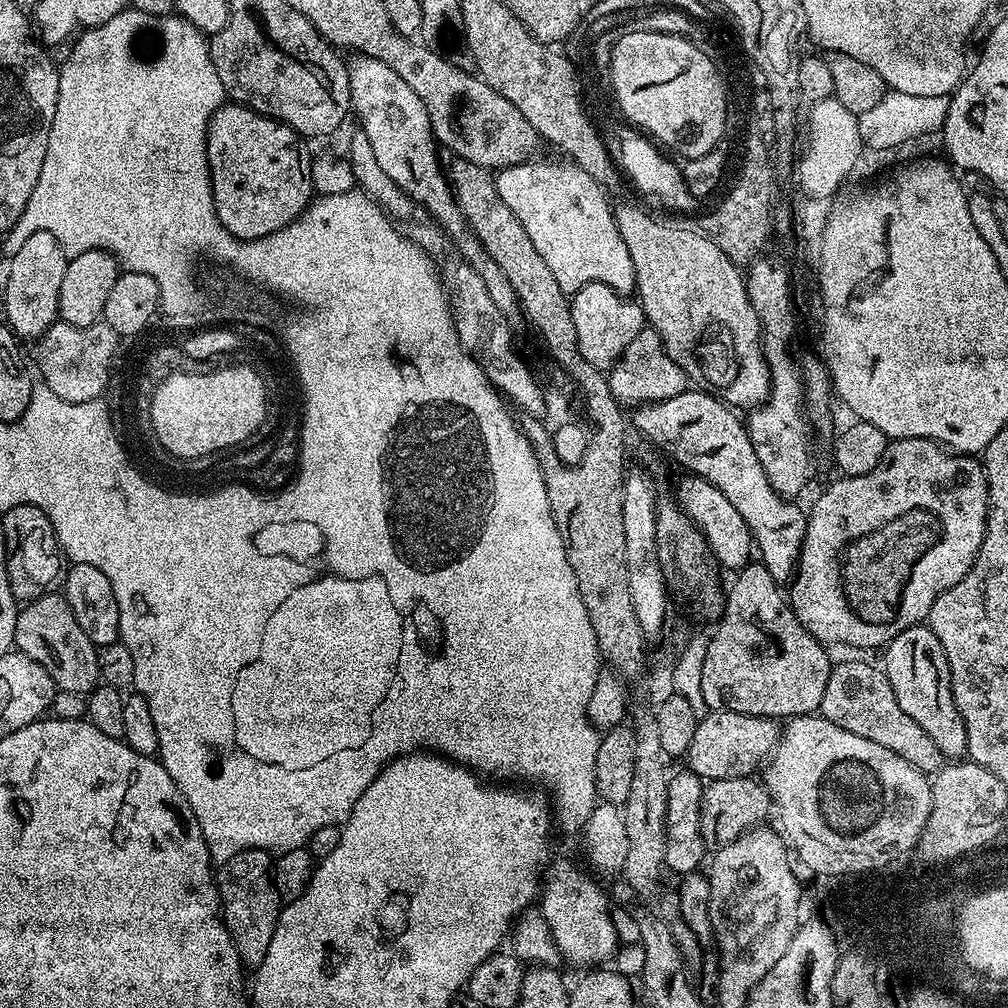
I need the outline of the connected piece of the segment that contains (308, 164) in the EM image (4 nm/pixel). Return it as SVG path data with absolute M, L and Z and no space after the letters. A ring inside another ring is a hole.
M235 102L225 103L208 124L208 165L212 179L214 206L222 226L239 240L257 240L282 230L304 213L314 196L311 180L313 157L304 149L305 141L288 124L264 116Z

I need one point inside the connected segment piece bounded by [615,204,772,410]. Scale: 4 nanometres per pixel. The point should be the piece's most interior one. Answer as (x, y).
(697, 300)

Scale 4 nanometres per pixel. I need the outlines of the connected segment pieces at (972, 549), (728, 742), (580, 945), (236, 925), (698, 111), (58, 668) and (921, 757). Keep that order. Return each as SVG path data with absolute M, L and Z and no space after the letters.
M902 438L892 440L888 445L886 454L882 454L882 462L870 470L870 474L861 476L844 476L839 478L816 500L812 512L807 513L808 525L804 531L804 541L800 547L800 562L798 571L790 581L790 603L796 616L812 633L812 637L825 646L832 644L849 644L852 648L883 649L902 630L913 628L915 624L924 624L927 621L934 602L950 586L962 582L962 578L975 562L976 555L986 534L988 525L988 479L984 473L983 463L975 455L957 454L947 447L941 446L935 440L922 438Z
M709 710L696 721L694 739L690 741L686 757L687 771L693 772L705 782L752 776L763 769L766 761L776 751L781 731L781 725L771 716Z
M555 860L550 864L550 875L538 900L538 904L541 904L538 911L543 916L561 957L572 964L588 964L584 966L600 966L611 961L617 953L618 941L616 942L616 924L608 909L607 894L570 861Z
M251 848L234 854L234 858L218 868L222 919L228 927L228 933L232 935L241 965L248 970L254 970L260 965L262 958L266 958L270 938L274 938L274 926L280 917L282 901L274 886L273 867L274 860L269 853Z
M626 34L626 38L619 39L617 45L611 46L610 57L610 72L612 72L610 92L620 116L628 124L647 134L669 153L676 152L672 154L687 160L698 159L707 154L710 148L718 145L724 128L729 125L728 113L724 111L724 96L721 95L720 80L716 80L716 72L712 72L712 64L708 64L708 60L704 60L704 56L696 52L696 48L688 48L683 35Z
M49 594L37 600L27 601L17 611L16 629L14 630L15 651L26 654L50 674L61 692L78 692L87 694L97 687L100 680L97 645L86 638L82 626L78 626L78 618L74 618L74 610L64 600L63 595Z
M844 660L833 667L830 678L826 682L826 694L822 694L822 702L818 709L834 726L842 726L842 730L850 730L850 734L859 734L861 738L870 738L870 742L878 742L878 746L886 746L886 750L894 750L910 766L914 766L925 774L935 774L944 767L946 757L934 746L930 734L898 706L898 698L894 698L894 690L886 678L883 667L867 664L864 660Z

